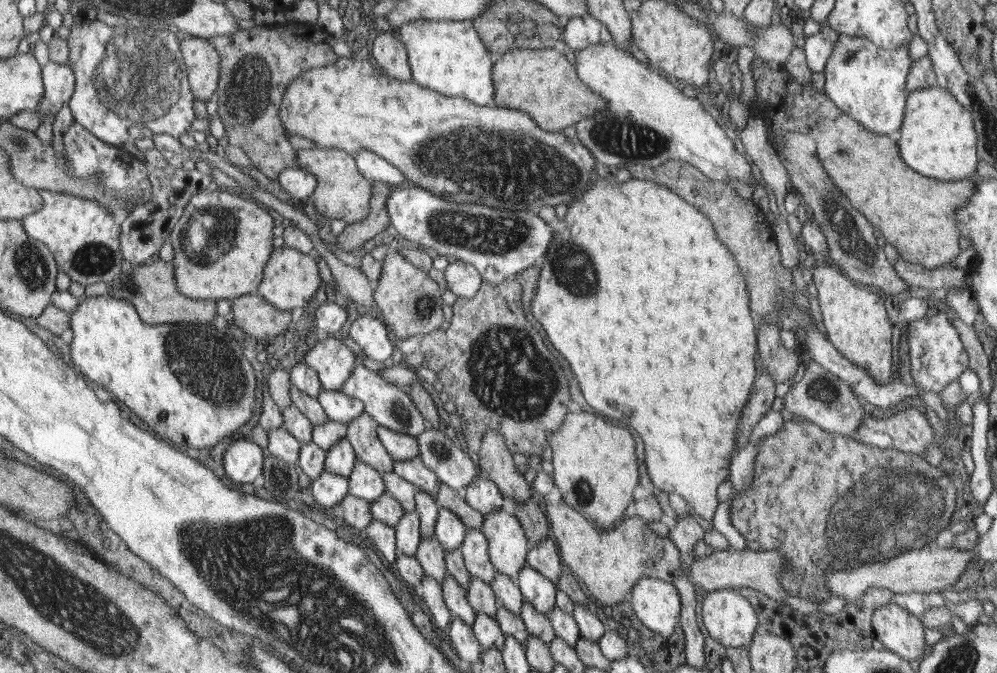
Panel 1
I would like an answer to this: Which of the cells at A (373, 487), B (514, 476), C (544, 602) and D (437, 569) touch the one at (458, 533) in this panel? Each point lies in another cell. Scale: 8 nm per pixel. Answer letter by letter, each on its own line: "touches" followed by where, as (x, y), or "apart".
A: apart
B: apart
C: apart
D: touches (439, 543)

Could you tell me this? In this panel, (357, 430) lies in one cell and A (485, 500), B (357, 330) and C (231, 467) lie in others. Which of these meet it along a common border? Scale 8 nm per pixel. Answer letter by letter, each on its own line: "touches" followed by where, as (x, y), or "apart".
A: apart
B: apart
C: apart

